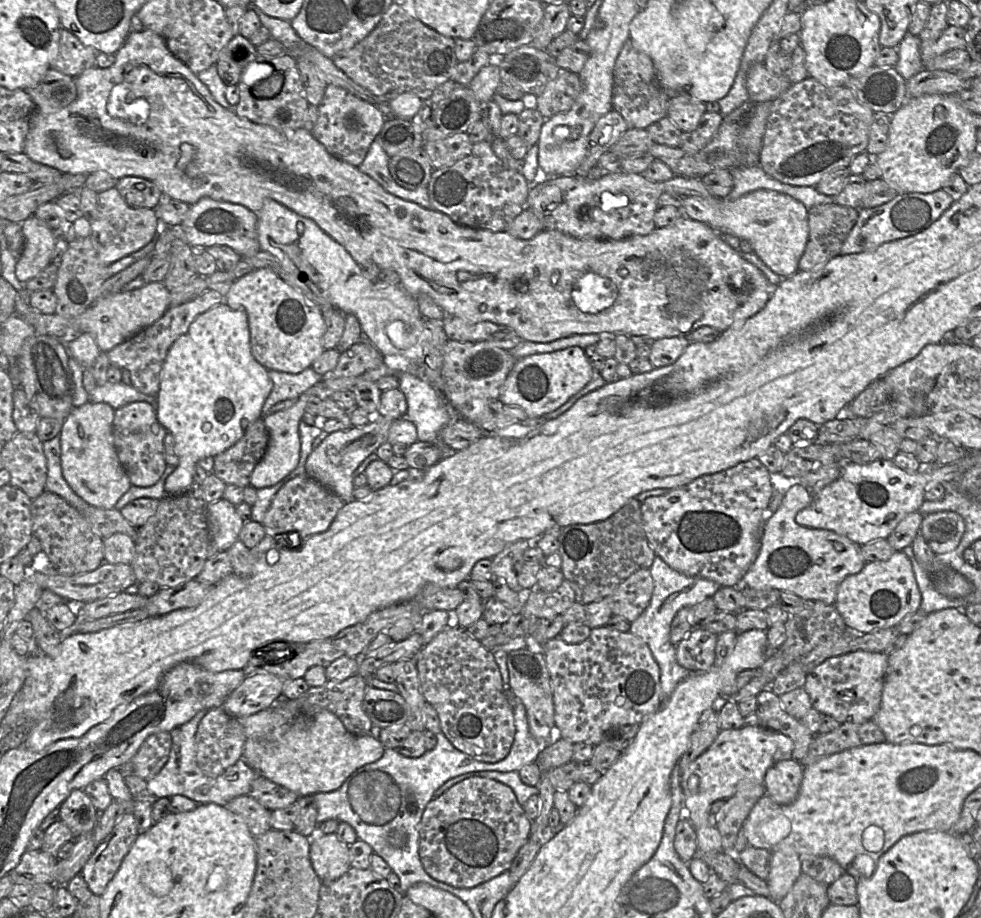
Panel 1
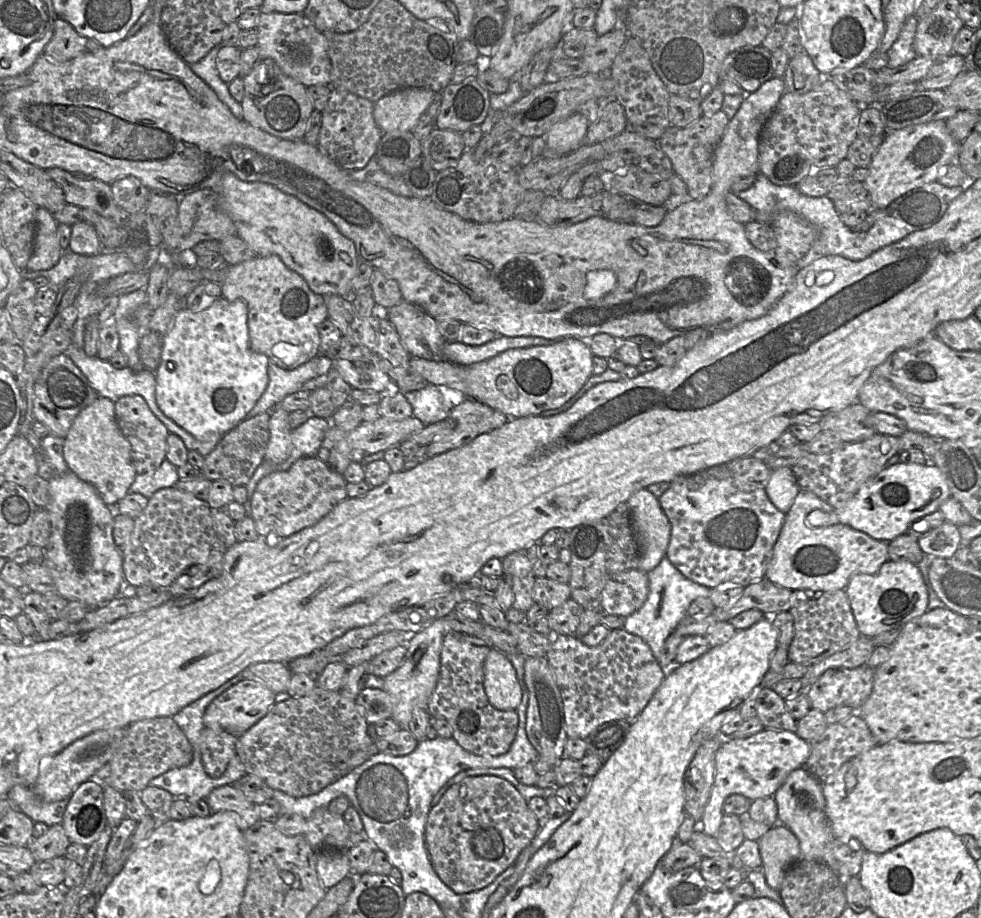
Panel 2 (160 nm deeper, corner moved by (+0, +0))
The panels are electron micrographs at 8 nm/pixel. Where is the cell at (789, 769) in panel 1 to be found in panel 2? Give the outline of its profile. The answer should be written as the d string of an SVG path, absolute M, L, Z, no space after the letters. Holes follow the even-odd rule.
M804 767L797 768L787 776L773 798L777 804L778 824L789 828L796 836L800 844L801 858L823 861L823 854L828 844L835 838L826 814L826 801L821 782Z

